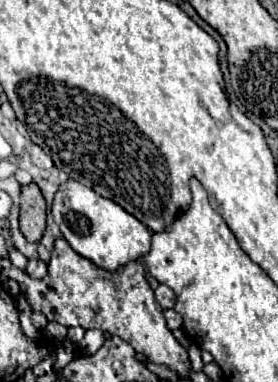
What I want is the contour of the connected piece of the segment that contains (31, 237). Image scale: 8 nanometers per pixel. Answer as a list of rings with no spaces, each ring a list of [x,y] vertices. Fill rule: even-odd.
[[[37,184],[21,188],[21,210],[19,210],[19,228],[29,242],[39,242],[45,232],[45,200]]]

